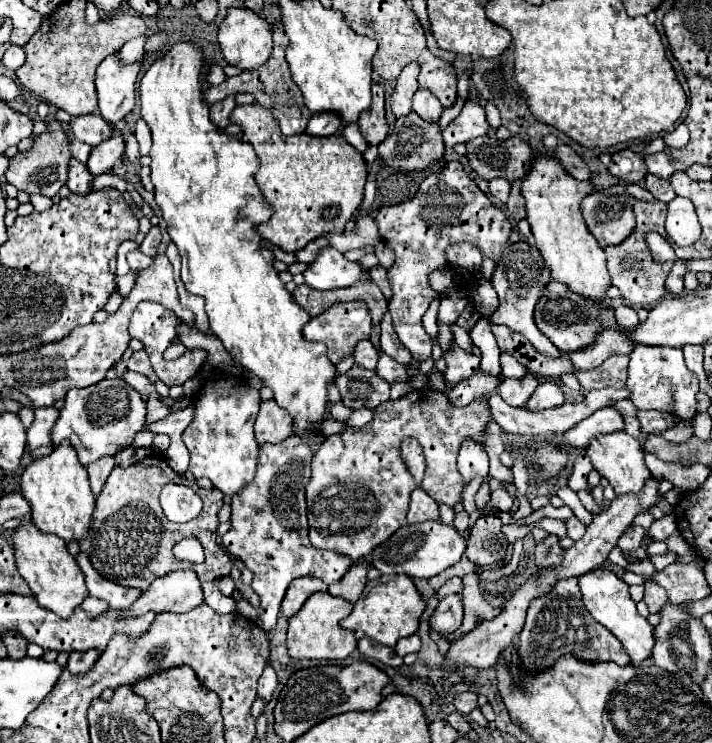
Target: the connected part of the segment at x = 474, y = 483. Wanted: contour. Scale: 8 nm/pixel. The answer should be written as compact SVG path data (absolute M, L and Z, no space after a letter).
M475 478L465 486L462 492L462 504L465 511L470 515L469 528L473 526L476 520L482 515L475 505L475 495L483 482L483 478Z

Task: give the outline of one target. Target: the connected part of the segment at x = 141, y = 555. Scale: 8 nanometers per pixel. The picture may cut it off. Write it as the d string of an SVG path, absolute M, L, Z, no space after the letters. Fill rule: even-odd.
M161 456L145 458L143 462L137 462L129 468L119 468L119 466L113 468L111 476L105 482L105 488L97 496L97 506L95 506L93 520L91 520L91 532L87 534L87 538L83 538L79 542L81 550L89 554L93 568L103 578L107 578L115 584L127 586L127 588L147 590L147 586L153 580L157 580L169 572L185 570L185 568L195 570L199 574L201 582L229 576L229 572L231 572L229 556L223 554L217 544L217 526L219 526L217 512L223 506L223 494L215 488L203 490L197 484L193 484L193 480L187 480L183 476L179 476L179 478L183 482L173 480L171 476L165 474L165 460ZM169 482L189 486L201 496L203 510L195 520L191 520L187 524L173 524L165 518L165 514L159 506L159 494L161 494L163 486ZM189 536L203 542L203 548L205 548L203 564L181 562L173 556L173 552L171 552L173 544L177 544L179 540L189 538Z

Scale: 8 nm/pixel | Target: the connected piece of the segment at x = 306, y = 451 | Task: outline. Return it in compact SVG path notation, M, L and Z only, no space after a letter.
M299 434L281 444L263 444L259 448L255 478L243 486L231 502L233 528L223 536L223 546L253 572L251 588L261 598L259 626L265 632L275 628L281 600L293 578L317 576L325 584L333 584L353 566L349 556L333 550L317 550L307 538L305 486L311 478L311 458L311 444Z

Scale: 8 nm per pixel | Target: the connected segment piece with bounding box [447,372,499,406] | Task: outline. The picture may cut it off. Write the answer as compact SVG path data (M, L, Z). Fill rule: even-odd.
M473 374L467 380L459 382L449 394L447 398L453 402L453 406L467 406L469 402L477 400L483 394L489 394L491 390L495 390L499 384L499 380L495 376L487 376L487 374Z

